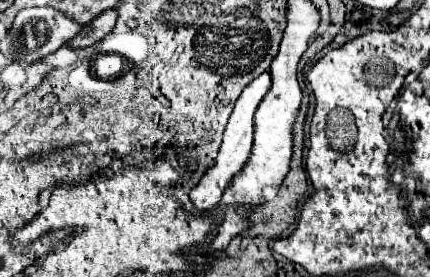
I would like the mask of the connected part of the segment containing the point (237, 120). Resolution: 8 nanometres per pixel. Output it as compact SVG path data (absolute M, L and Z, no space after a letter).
M263 72L253 82L249 82L247 88L241 92L241 96L239 96L239 100L237 100L237 104L231 112L231 118L227 122L227 128L225 128L225 134L223 134L223 144L219 148L219 156L217 156L215 166L205 172L201 182L189 194L189 198L191 198L191 202L195 204L197 210L215 208L219 204L221 196L223 196L223 190L229 186L231 178L245 166L245 162L251 154L251 138L253 138L253 132L255 132L255 130L251 130L251 118L255 116L255 106L259 106L259 102L263 100L263 94L267 92L267 86L271 86L271 74Z

